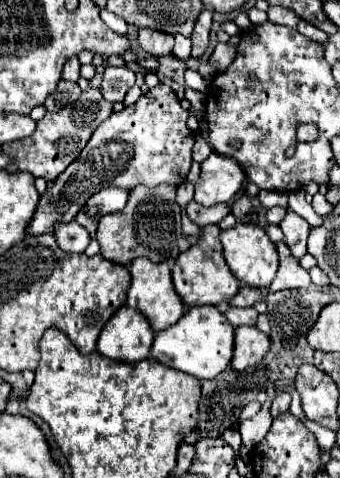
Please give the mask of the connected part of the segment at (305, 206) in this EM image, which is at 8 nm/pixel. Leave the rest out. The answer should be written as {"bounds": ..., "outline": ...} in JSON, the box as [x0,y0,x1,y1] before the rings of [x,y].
{"bounds":[288,188,323,226],"outline":[[[302,188],[289,192],[288,209],[299,214],[310,226],[320,226],[323,223],[322,219],[312,209],[311,204],[307,202],[305,191]]]}

